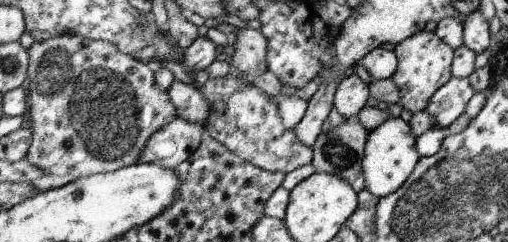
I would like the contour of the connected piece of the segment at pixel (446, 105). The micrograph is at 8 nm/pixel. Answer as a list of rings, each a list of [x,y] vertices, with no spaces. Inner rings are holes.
[[[452,77],[447,84],[444,84],[444,86],[430,98],[430,104],[426,106],[425,112],[430,112],[432,118],[436,120],[435,128],[449,128],[450,125],[465,112],[468,100],[470,100],[474,94],[468,78]]]

